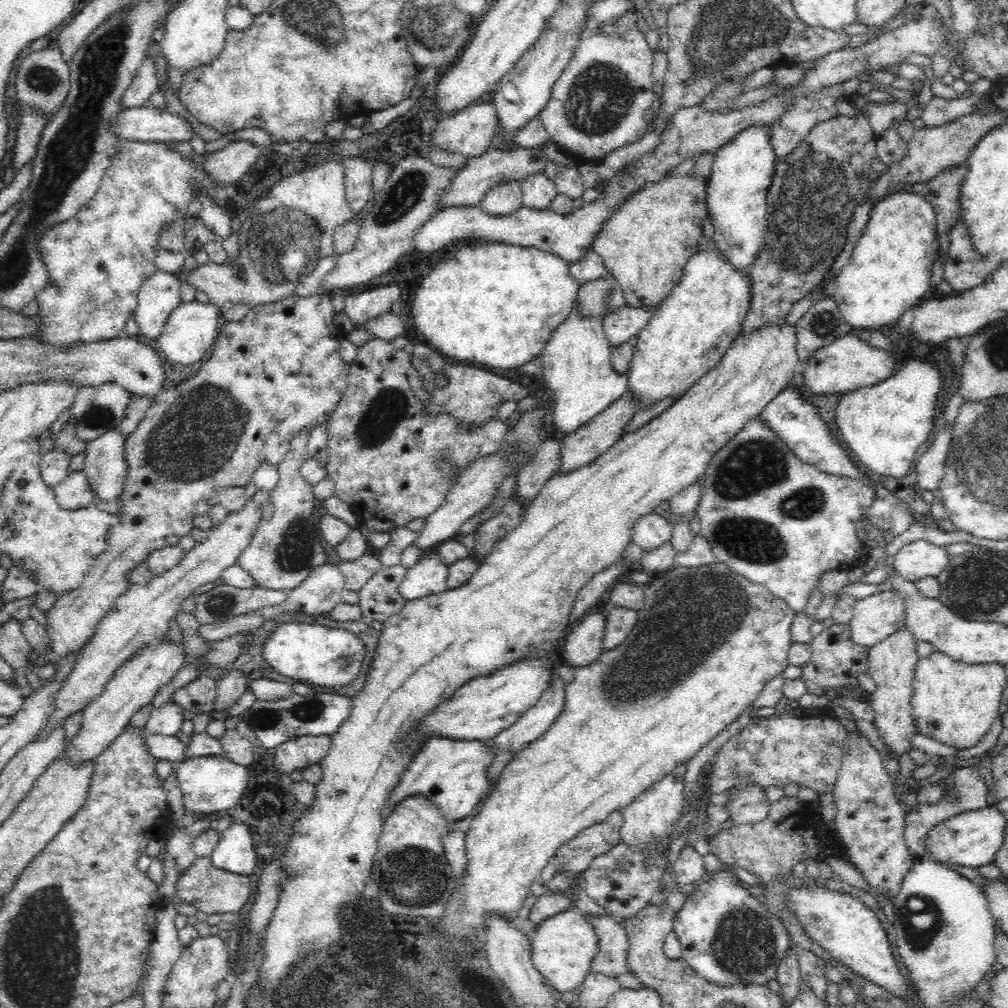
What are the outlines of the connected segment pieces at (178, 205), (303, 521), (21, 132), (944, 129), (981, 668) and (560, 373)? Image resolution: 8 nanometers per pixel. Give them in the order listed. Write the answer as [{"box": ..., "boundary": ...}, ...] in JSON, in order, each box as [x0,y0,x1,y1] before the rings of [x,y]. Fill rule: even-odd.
[{"box":[36,141,204,348],"boundary":[[[126,141],[120,144],[112,156],[112,164],[106,170],[96,194],[80,212],[63,223],[50,227],[39,236],[37,248],[48,272],[48,286],[37,293],[40,314],[36,316],[40,332],[36,339],[45,344],[70,348],[74,344],[116,338],[124,334],[124,322],[136,309],[136,296],[144,280],[157,271],[156,238],[164,224],[182,219],[192,192],[204,180],[204,172],[196,170],[192,160],[178,156],[162,141]]]},{"box":[238,428,326,592],"boundary":[[[311,428],[300,430],[290,444],[283,461],[277,465],[279,481],[271,492],[271,504],[274,507],[274,516],[270,520],[260,521],[252,539],[252,544],[245,548],[238,558],[238,565],[250,574],[261,588],[267,590],[282,590],[286,592],[297,588],[314,568],[326,562],[324,548],[320,546],[316,522],[312,516],[314,510],[314,495],[312,487],[302,479],[299,468],[304,464],[308,453],[306,445]]]},{"box":[12,111,50,173],"boundary":[[[25,111],[25,115],[18,123],[12,148],[12,167],[16,173],[20,172],[26,164],[33,163],[40,134],[49,119],[50,117],[47,119],[35,112],[30,114]]]},{"box":[867,112,1006,201],"boundary":[[[1002,112],[996,114],[988,114],[988,116],[962,116],[956,119],[956,122],[950,121],[948,124],[939,127],[916,129],[913,137],[907,142],[908,151],[905,158],[890,166],[888,172],[872,184],[868,188],[867,198],[871,200],[881,201],[891,193],[896,193],[903,183],[913,185],[914,183],[928,183],[933,177],[939,173],[948,171],[957,165],[963,164],[971,152],[971,150],[980,142],[980,139],[988,134],[988,130],[992,130],[998,124],[1002,124],[1006,118]]]},{"box":[912,651,1004,751],"boundary":[[[939,651],[927,658],[919,658],[912,680],[913,722],[917,730],[926,737],[953,746],[958,751],[972,748],[994,722],[1004,684],[1004,665],[958,663]]]},{"box":[540,304,627,437],"boundary":[[[575,304],[572,309],[568,320],[553,330],[540,352],[543,362],[540,373],[553,395],[552,432],[556,437],[579,429],[627,390],[627,375],[616,372],[611,363],[612,346],[603,331],[603,322],[596,317],[581,317]]]}]

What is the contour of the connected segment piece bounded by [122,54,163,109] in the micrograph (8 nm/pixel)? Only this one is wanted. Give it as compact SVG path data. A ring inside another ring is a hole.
M146 54L143 64L138 68L134 82L122 96L122 107L126 109L142 107L144 102L151 98L160 83L163 82L158 77L155 62Z

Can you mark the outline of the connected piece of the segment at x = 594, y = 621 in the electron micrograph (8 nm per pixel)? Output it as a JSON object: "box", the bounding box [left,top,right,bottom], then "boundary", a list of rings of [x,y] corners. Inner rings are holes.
{"box":[564,612,605,668],"boundary":[[[604,612],[587,613],[572,626],[571,633],[564,638],[564,664],[573,668],[594,663],[603,651],[605,635]]]}

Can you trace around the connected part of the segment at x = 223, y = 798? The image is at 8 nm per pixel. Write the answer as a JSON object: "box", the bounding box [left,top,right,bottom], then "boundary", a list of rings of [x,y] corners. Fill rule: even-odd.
{"box":[173,755,248,815],"boundary":[[[223,755],[186,757],[176,764],[173,772],[182,792],[186,810],[213,815],[238,804],[248,782],[246,767],[228,760]]]}

